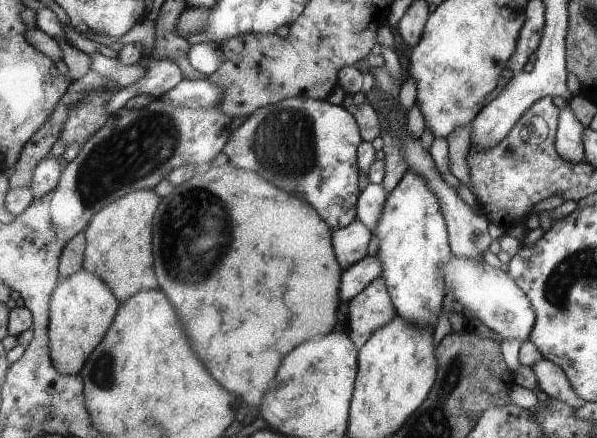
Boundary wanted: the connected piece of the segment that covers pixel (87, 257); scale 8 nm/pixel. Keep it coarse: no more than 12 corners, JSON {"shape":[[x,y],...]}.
{"shape":[[154,189],[105,205],[81,267],[124,301],[158,289]]}

